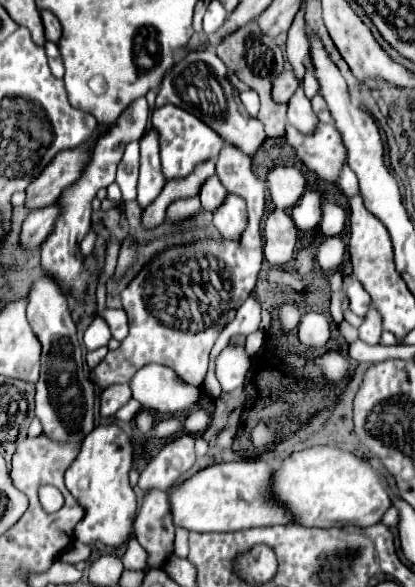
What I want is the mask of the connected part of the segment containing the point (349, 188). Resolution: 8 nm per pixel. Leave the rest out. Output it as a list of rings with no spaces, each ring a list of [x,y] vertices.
[[[345,164],[343,166],[343,172],[341,172],[341,180],[339,180],[339,190],[347,196],[347,198],[351,198],[351,196],[355,196],[355,194],[359,194],[359,186],[357,186],[357,176],[355,176],[355,172]]]

